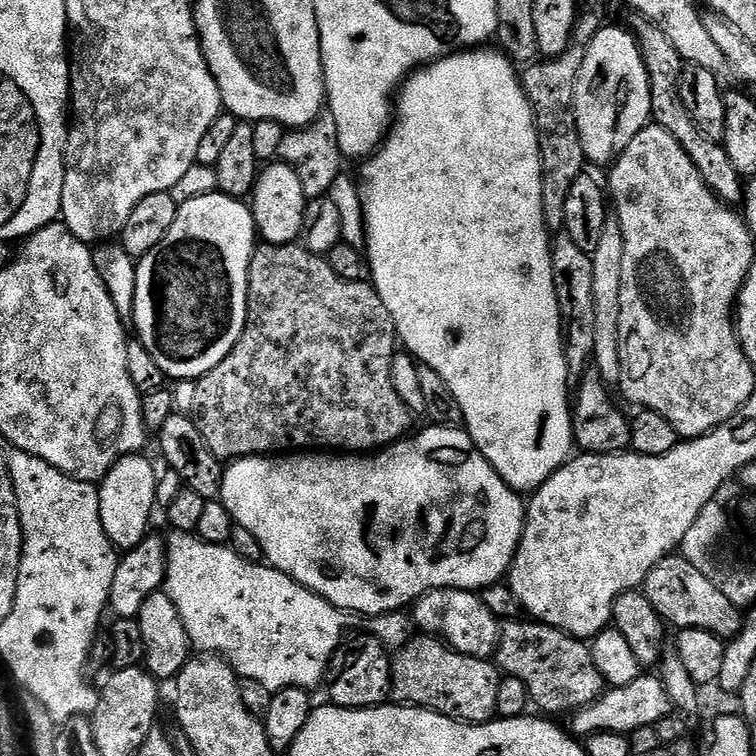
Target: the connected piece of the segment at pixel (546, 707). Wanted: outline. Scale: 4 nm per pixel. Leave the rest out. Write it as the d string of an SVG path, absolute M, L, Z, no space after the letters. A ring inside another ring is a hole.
M531 618L501 623L494 663L504 676L513 676L525 683L529 701L535 707L537 704L541 708L537 709L544 714L571 714L594 702L606 691L592 649L585 641Z

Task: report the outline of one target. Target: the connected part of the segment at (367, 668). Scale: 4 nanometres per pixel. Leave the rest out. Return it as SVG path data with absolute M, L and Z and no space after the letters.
M349 635L328 664L326 689L338 708L379 708L392 695L392 656L378 636Z

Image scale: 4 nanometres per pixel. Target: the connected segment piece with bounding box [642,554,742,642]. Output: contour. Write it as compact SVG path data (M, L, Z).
M673 554L658 562L655 570L644 579L642 591L658 610L665 625L672 627L673 624L673 629L676 630L681 628L710 630L727 642L740 633L742 612L726 598L721 585L716 580L712 581L708 575L707 571L692 566L681 554Z

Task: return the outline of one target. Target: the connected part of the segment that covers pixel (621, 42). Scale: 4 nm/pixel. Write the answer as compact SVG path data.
M605 26L586 48L586 58L582 62L582 70L578 70L576 83L576 121L578 134L582 138L584 159L589 165L611 165L634 142L634 138L643 128L647 128L652 120L650 106L650 78L646 74L644 58L640 53L640 43L627 27L611 28Z

